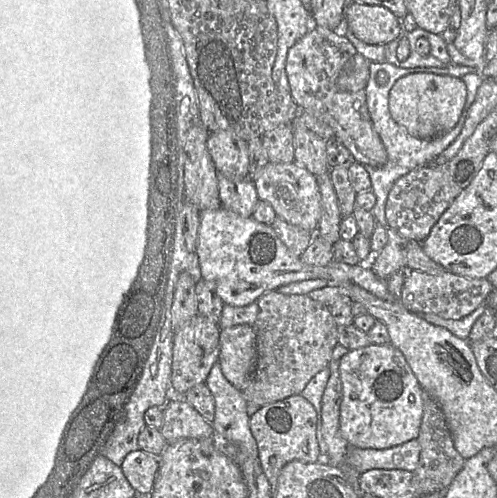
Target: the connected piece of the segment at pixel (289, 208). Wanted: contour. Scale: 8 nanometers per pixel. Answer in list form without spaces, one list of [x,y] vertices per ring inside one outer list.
[[[268,162],[252,181],[258,198],[271,204],[278,217],[311,233],[317,233],[321,217],[321,194],[315,175],[296,162]]]

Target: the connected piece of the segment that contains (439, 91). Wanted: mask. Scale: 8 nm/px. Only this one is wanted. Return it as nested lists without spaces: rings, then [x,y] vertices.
[[[412,73],[398,79],[389,93],[389,111],[393,120],[411,136],[433,139],[457,124],[466,103],[467,89],[460,78],[432,73]]]

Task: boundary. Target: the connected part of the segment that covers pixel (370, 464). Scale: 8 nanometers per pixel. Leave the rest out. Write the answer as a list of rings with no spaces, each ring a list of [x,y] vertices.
[[[418,438],[386,449],[348,449],[346,464],[362,474],[371,469],[400,469],[414,471],[418,467],[420,444]]]

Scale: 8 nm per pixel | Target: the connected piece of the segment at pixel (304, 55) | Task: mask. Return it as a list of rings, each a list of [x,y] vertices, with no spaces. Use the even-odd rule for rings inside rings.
[[[312,23],[311,29],[288,51],[286,73],[290,94],[300,111],[305,111],[329,125],[334,136],[349,150],[354,161],[363,165],[381,167],[387,162],[386,149],[374,130],[365,90],[341,91],[336,84],[345,64],[357,52],[340,30],[329,30]]]

